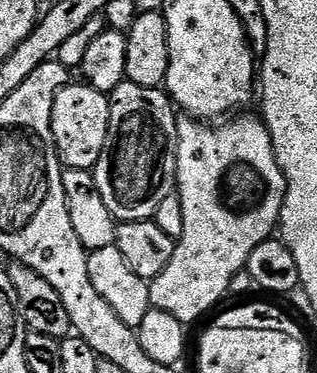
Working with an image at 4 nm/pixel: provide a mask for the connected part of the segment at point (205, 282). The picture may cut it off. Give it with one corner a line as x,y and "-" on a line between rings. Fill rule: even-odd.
186,115
178,118
175,180
181,211
185,214
185,231
181,231
176,240
169,267
165,267
165,271
150,282
150,286
152,306
168,312
182,323
205,316
226,295
235,276
246,270
249,255
253,255
253,250
261,247
261,243
272,240
279,224
281,207
287,194
285,175
277,163
267,126
258,116
243,116
247,115
235,115
215,124

